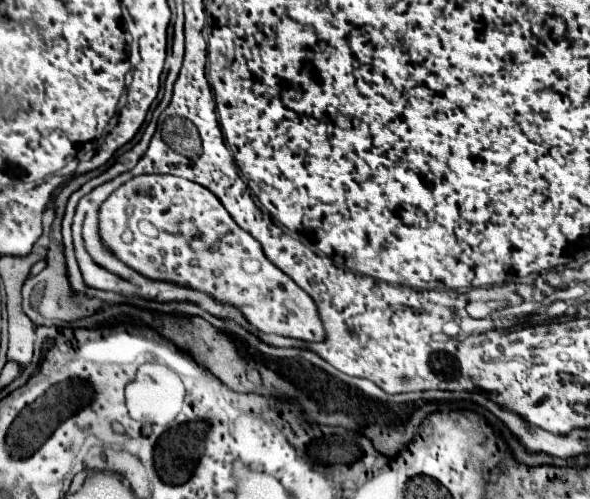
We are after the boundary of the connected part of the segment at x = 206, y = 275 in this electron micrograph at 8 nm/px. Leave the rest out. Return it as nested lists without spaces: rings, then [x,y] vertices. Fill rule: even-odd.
[[[173,175],[133,177],[101,205],[99,229],[103,245],[131,269],[149,279],[189,285],[209,293],[219,301],[231,303],[239,307],[243,315],[263,333],[277,333],[303,341],[321,341],[325,335],[313,299],[263,255],[261,245],[229,217],[229,213],[209,189],[193,181],[185,181]]]

